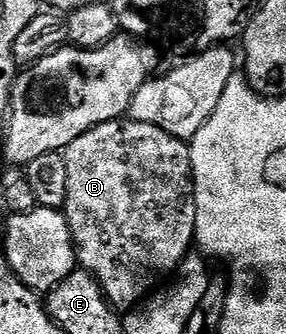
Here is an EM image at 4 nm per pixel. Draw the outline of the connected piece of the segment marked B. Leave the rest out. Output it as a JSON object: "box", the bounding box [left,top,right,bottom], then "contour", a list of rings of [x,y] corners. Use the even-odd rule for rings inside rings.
{"box":[63,118,197,309],"contour":[[[122,118],[96,124],[75,138],[63,153],[69,182],[63,211],[73,231],[80,267],[100,280],[111,304],[118,309],[128,309],[146,299],[166,277],[176,273],[194,247],[197,197],[190,145],[151,122]]]}

